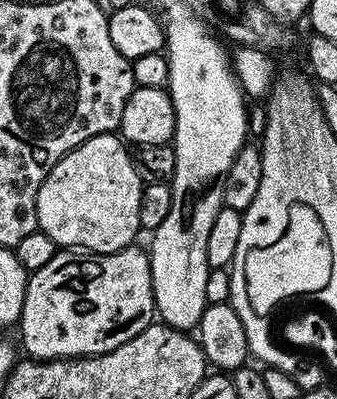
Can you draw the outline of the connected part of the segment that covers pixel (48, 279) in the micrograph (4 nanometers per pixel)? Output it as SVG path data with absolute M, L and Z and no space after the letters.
M138 248L115 253L58 251L44 267L33 270L26 282L20 322L25 356L35 361L93 357L116 351L155 324L150 258L145 248Z

